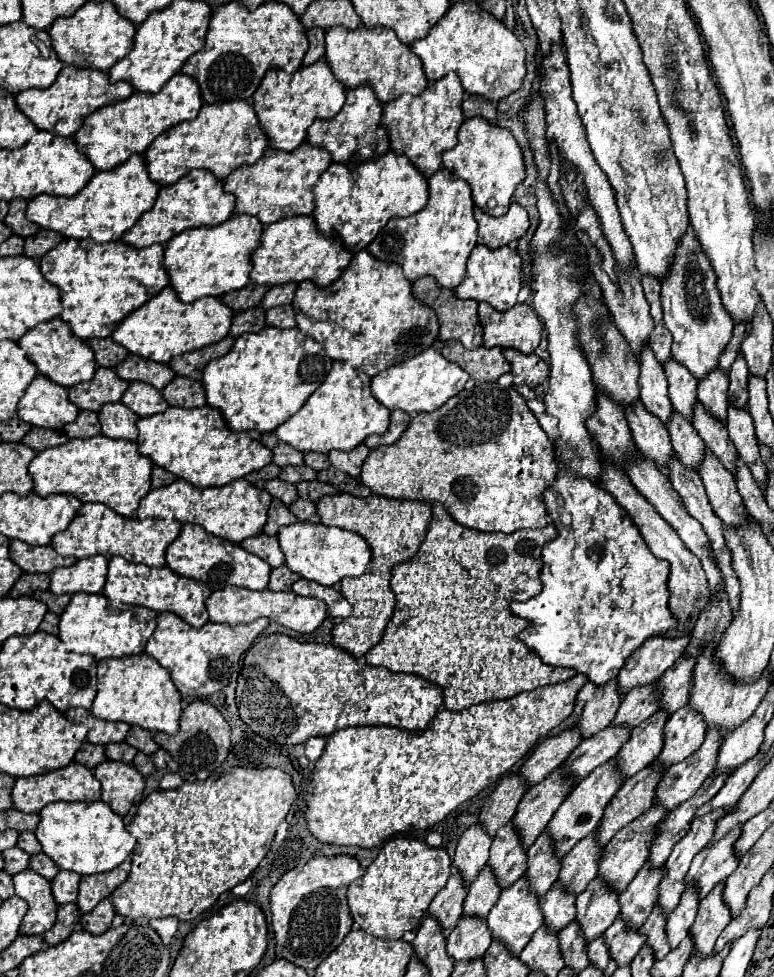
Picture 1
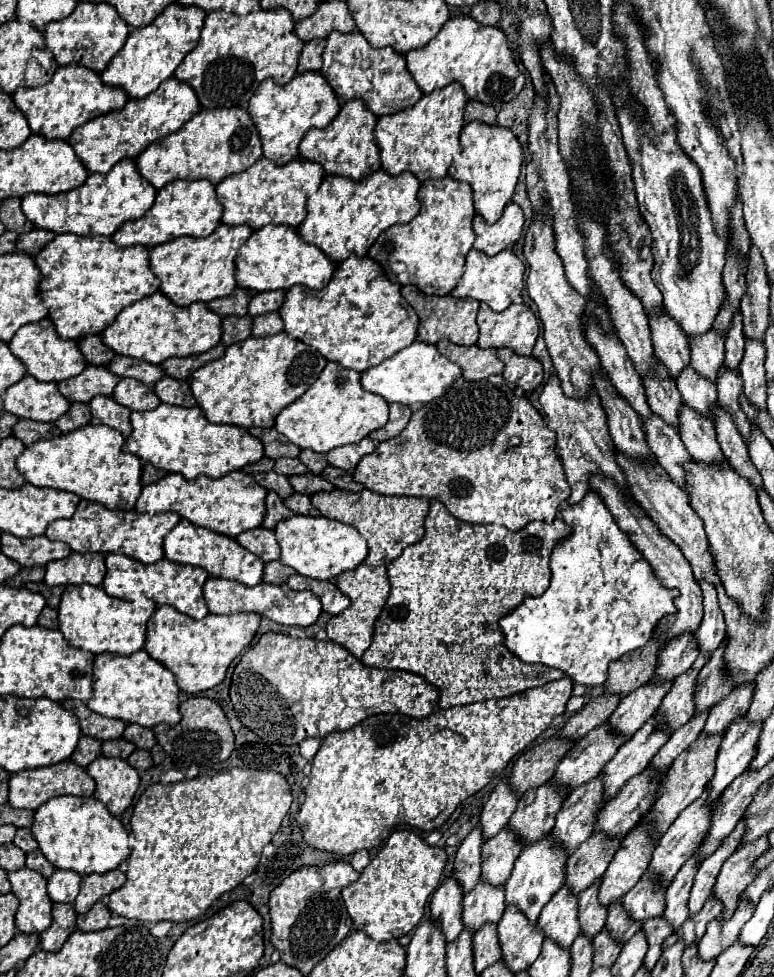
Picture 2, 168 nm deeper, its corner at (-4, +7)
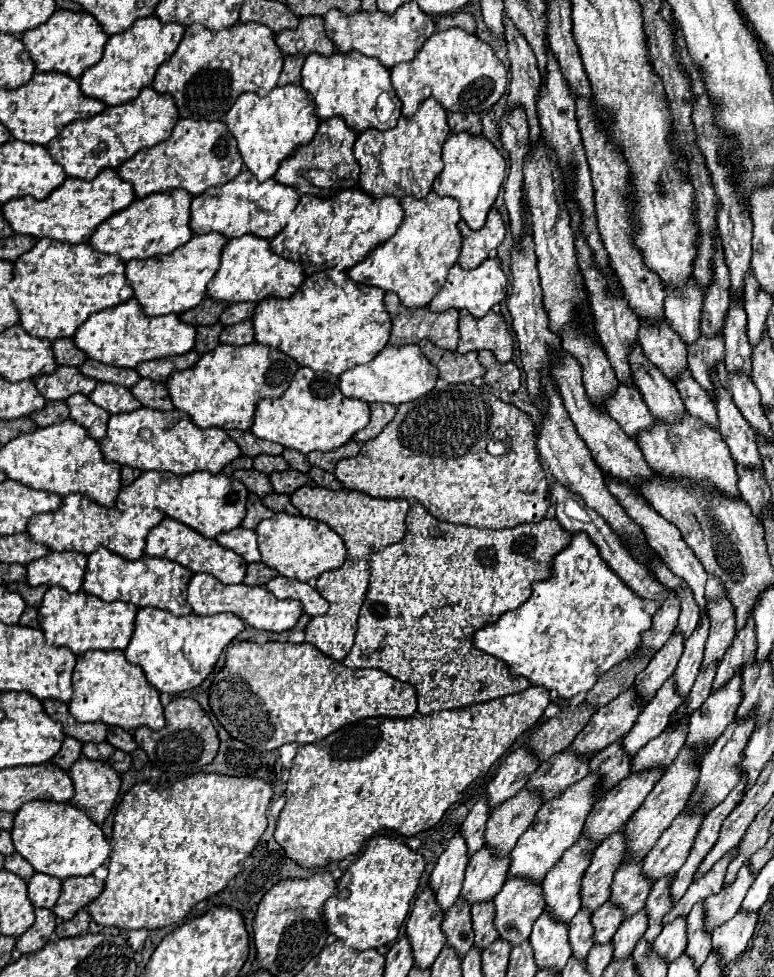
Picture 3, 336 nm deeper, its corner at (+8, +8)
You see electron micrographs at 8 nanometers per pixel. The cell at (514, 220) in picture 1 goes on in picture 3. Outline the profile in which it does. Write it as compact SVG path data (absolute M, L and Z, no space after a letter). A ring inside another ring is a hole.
M496 208L488 212L486 224L480 230L470 230L468 224L458 224L462 234L462 252L458 258L458 264L464 270L474 270L480 262L484 262L490 254L490 250L496 250L498 244L504 240L506 228Z

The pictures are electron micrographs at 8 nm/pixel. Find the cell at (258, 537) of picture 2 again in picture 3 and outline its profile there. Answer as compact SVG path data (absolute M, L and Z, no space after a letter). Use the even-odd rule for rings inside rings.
M242 526L230 530L230 532L222 532L220 536L216 536L216 542L232 552L236 552L238 556L242 556L246 562L258 562L260 560L260 552L258 552L258 544L256 544L256 532L254 530L244 530Z

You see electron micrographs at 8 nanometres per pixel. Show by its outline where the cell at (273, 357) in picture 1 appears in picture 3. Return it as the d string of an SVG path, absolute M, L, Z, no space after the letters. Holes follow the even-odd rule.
M256 342L240 348L220 344L212 352L202 354L196 366L172 372L166 380L166 388L174 408L186 412L198 428L216 426L222 430L250 430L256 404L262 398L280 398L298 368L300 366L290 356Z

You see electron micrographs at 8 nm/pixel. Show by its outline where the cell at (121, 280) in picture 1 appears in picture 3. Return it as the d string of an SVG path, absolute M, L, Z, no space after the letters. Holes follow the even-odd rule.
M38 240L36 246L14 264L12 300L20 314L22 328L34 338L72 338L80 324L94 312L118 306L132 298L132 288L124 280L124 262L104 256L88 244L62 244Z

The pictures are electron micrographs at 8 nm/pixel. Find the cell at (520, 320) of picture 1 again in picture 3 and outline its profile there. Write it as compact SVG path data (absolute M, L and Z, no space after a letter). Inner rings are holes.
M460 310L458 332L460 332L460 342L456 352L460 354L486 348L496 356L498 362L508 362L512 358L514 340L502 314L488 312L484 318L474 320L470 312Z

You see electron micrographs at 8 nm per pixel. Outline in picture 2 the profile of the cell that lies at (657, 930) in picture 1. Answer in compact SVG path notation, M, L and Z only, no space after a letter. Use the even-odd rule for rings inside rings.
M688 859L684 863L684 867L678 871L672 885L664 893L664 897L666 897L664 919L672 925L674 933L676 933L676 929L680 929L684 919L688 919L688 893L690 893L694 875L696 875L696 867L698 865L692 865L692 859Z

